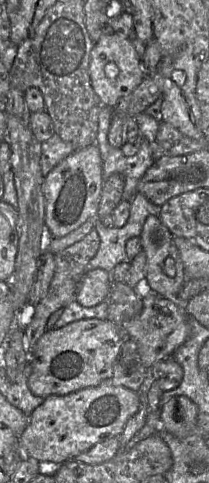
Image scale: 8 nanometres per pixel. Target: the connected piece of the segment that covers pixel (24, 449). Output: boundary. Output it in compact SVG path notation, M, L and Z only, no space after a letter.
M111 379L66 395L50 395L29 415L28 424L19 438L22 460L28 458L52 464L74 460L95 444L122 434L127 421L139 408L138 392L115 386Z

